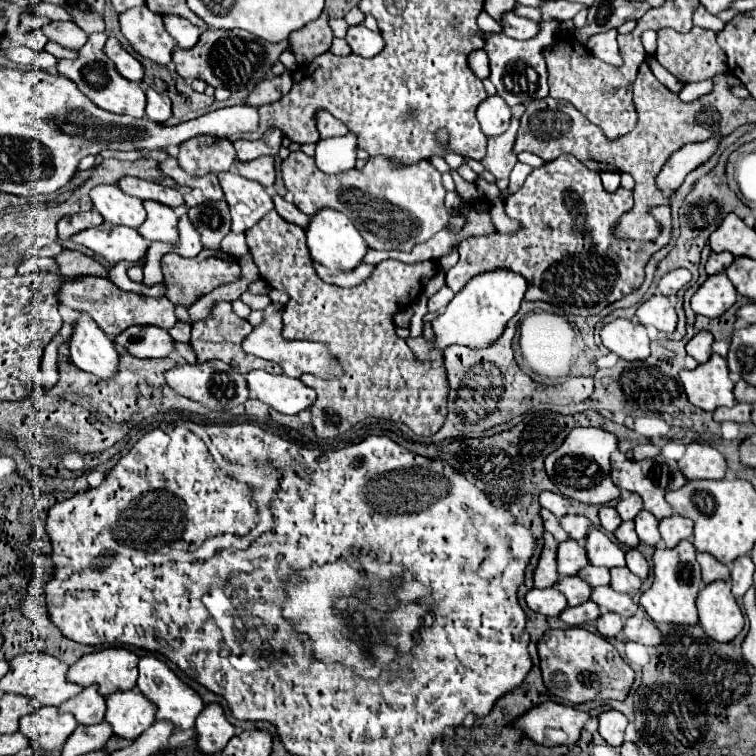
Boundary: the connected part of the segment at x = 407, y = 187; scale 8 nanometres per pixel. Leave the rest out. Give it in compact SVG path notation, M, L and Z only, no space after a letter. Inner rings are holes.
M299 150L283 160L281 172L285 188L293 194L293 204L303 214L313 216L323 208L343 212L373 250L411 252L413 246L427 242L443 230L451 218L443 206L445 188L441 184L441 172L425 160L393 170L387 158L369 158L363 170L347 170L329 176L315 166L311 156Z

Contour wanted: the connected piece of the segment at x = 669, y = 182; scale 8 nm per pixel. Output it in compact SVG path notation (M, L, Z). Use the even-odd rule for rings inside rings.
M707 140L701 144L685 144L681 150L677 150L669 162L665 162L661 174L657 176L657 186L665 196L673 196L675 190L683 184L685 176L705 164L719 146L721 140Z

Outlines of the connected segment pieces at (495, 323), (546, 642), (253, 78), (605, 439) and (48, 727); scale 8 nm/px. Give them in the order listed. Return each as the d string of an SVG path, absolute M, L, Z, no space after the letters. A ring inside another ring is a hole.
M495 270L493 274L479 274L457 294L443 314L439 314L431 326L433 326L433 348L447 348L451 344L467 346L473 350L481 350L491 346L501 338L501 334L507 328L507 322L519 312L519 306L523 302L523 294L527 290L525 278L519 274L513 274L511 270Z
M585 628L549 630L539 642L539 658L543 680L549 692L571 704L593 700L625 700L635 680L633 668L619 656L615 646Z
M207 28L197 46L193 46L191 50L181 50L175 48L173 52L173 62L177 68L177 74L181 78L197 78L203 80L205 84L213 86L213 88L227 88L231 92L235 90L253 90L255 84L259 84L263 80L263 76L271 70L271 66L279 60L281 52L289 50L291 44L289 40L279 42L279 44L271 44L265 42L245 30L213 30Z
M575 428L565 442L547 456L545 468L551 482L567 498L583 504L609 504L621 496L621 490L611 480L611 454L617 450L617 436L601 428Z
M43 706L43 708L35 710L31 714L31 722L35 726L33 742L45 752L61 750L65 740L77 728L77 722L73 722L71 714L61 714L53 706L49 706L49 708Z

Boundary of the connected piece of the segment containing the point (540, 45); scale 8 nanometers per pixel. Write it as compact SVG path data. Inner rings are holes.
M543 22L541 24L541 34L537 34L537 38L531 40L513 40L505 34L487 34L487 44L485 44L485 52L489 54L489 62L491 62L491 76L489 80L495 84L497 94L509 104L509 106L517 106L517 104L529 104L537 98L545 98L549 94L547 90L547 66L545 66L545 58L543 58L543 50L547 46L551 46L551 42L557 38L559 34L559 24L557 22Z

